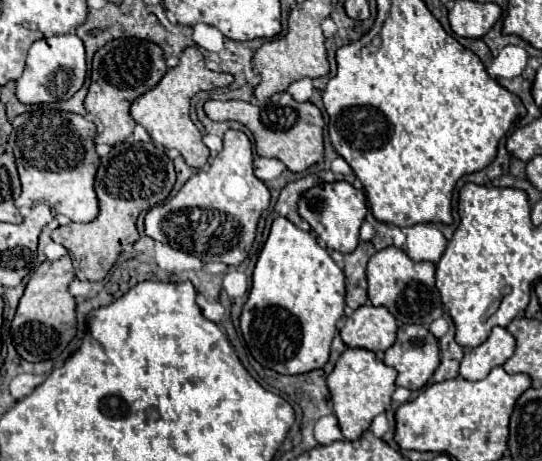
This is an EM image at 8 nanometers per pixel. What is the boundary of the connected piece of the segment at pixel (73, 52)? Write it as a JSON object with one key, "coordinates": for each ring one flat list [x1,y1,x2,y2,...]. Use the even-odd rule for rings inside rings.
{"coordinates":[[62,34,36,40,26,58,24,74,16,80,16,98,22,104,50,104,72,98,86,78,84,44,76,34]]}

